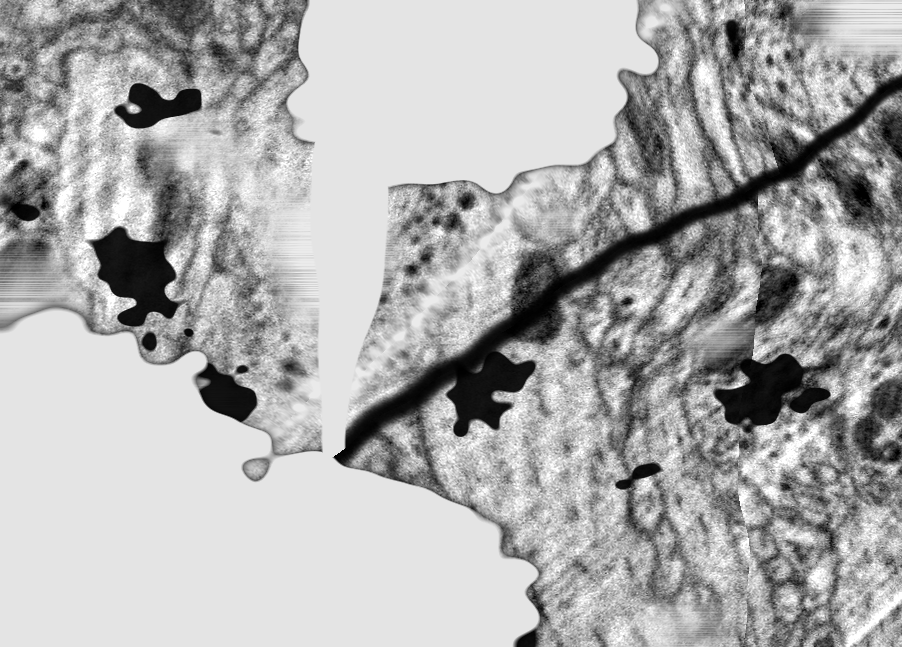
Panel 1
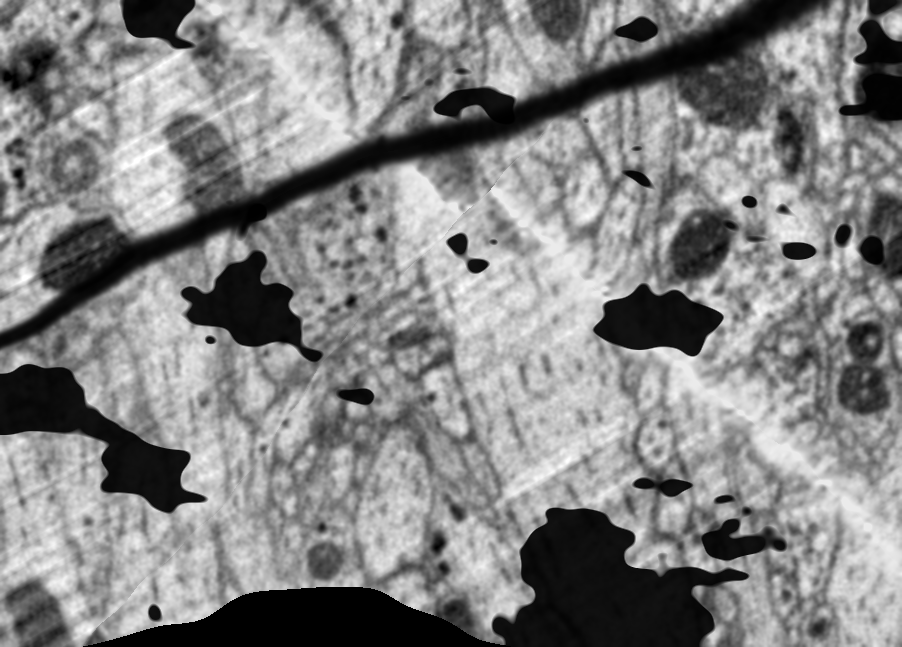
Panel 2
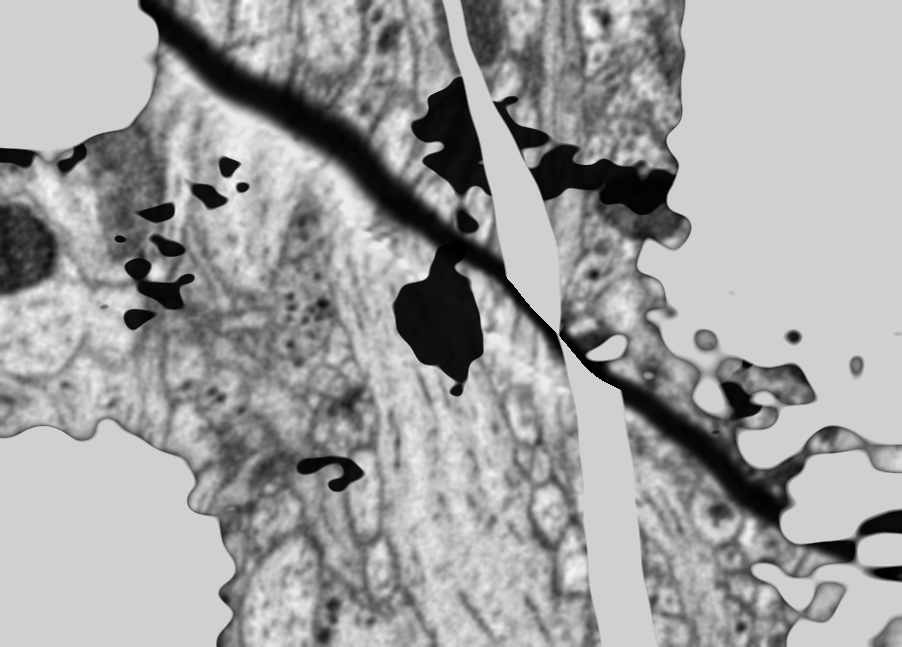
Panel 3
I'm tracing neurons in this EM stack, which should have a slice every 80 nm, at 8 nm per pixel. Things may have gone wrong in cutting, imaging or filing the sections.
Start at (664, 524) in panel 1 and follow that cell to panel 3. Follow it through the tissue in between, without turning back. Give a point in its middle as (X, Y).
(576, 562)

